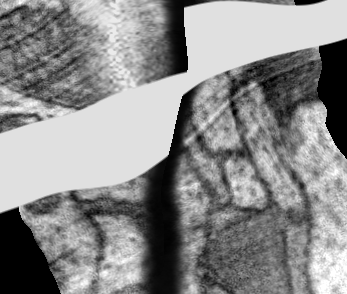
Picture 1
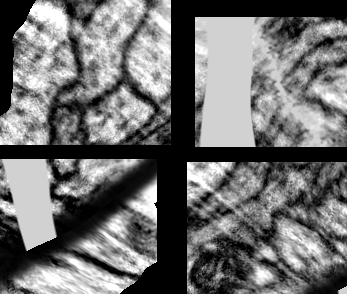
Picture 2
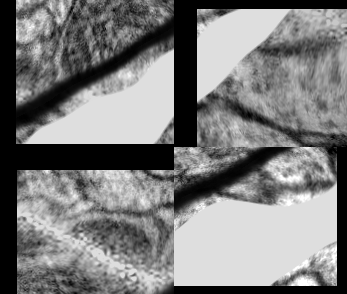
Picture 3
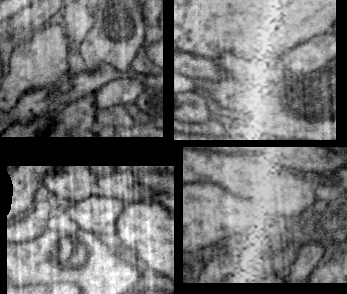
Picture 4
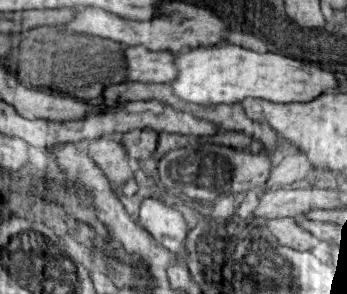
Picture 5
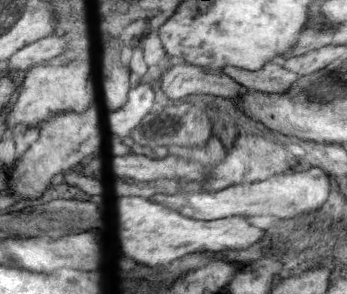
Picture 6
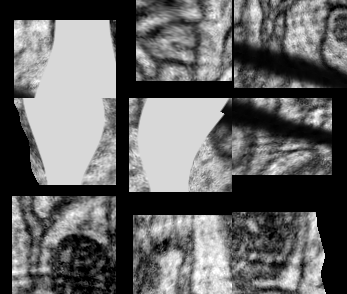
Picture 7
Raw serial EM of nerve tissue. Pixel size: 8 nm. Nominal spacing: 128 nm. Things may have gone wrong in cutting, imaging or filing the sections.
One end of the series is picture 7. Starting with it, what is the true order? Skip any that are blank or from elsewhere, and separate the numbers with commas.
7, 2, 3, 1, 5, 6, 4

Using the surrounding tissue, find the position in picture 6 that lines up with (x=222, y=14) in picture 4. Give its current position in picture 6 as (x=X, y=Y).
(x=214, y=28)

